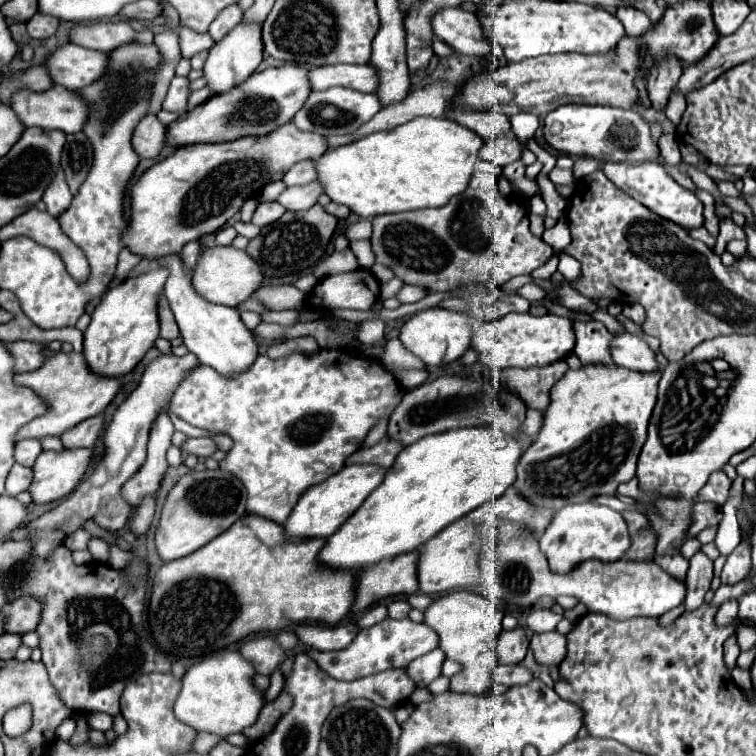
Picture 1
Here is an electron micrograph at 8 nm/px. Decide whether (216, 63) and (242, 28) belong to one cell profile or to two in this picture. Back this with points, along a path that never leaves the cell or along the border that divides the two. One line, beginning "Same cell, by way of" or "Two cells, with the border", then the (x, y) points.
Same cell, by way of (230, 46)

